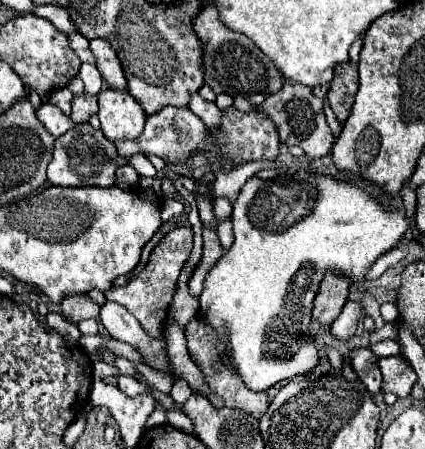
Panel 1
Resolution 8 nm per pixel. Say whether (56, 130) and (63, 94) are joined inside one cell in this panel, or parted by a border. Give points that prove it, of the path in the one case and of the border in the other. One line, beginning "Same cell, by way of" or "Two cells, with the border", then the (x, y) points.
Two cells, with the border (50, 102), (52, 103), (52, 105), (59, 107), (66, 115), (70, 116)

